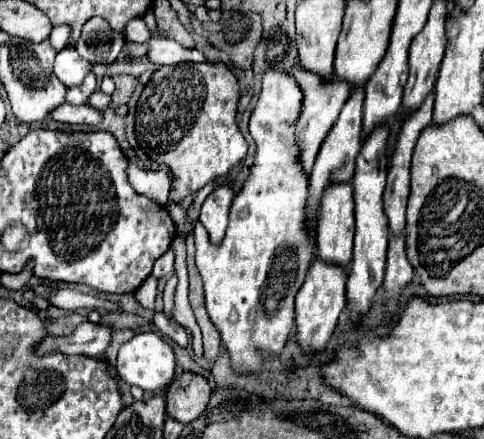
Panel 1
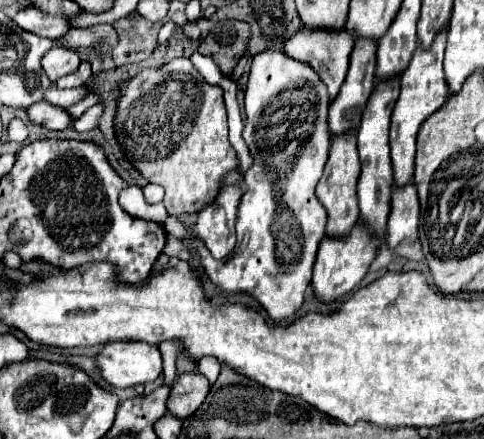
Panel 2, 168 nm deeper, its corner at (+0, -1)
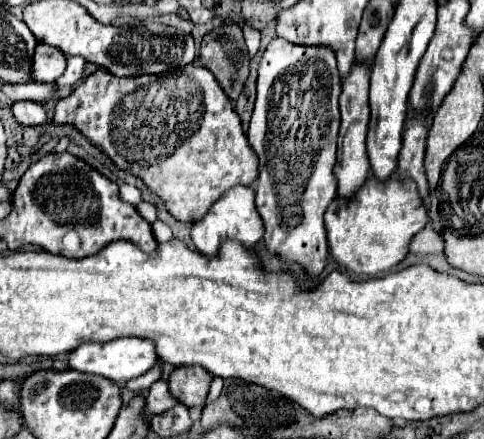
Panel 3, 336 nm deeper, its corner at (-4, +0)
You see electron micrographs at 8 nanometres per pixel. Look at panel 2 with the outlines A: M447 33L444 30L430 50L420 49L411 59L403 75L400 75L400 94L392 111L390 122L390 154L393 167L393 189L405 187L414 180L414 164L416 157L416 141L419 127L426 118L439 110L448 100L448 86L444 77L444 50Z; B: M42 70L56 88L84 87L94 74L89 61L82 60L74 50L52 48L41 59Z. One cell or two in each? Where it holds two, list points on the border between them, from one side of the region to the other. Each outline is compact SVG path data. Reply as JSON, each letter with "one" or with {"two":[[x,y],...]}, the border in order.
{"A":"one","B":{"two":[[82,60],[75,71],[63,75],[53,82]]}}

